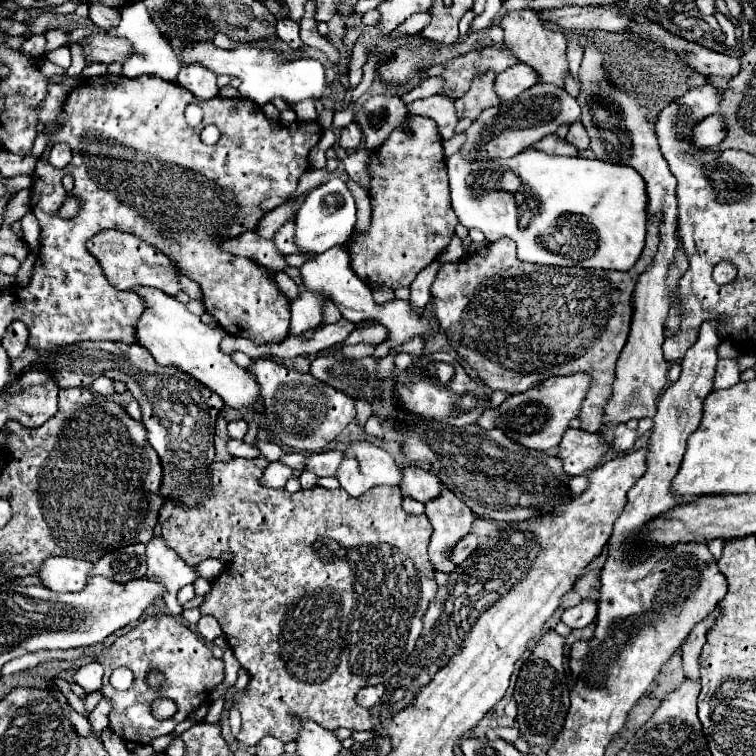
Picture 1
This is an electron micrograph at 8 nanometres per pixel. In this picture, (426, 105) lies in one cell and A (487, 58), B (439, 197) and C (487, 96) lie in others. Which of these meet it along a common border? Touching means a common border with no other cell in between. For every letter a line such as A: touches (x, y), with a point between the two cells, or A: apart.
A: touches (446, 96)
B: touches (434, 123)
C: touches (455, 110)

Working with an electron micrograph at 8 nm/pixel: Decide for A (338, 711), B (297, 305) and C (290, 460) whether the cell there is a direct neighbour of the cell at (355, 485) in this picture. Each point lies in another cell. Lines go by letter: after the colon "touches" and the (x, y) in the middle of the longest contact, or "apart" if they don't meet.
A: touches (366, 490)
B: apart
C: apart

